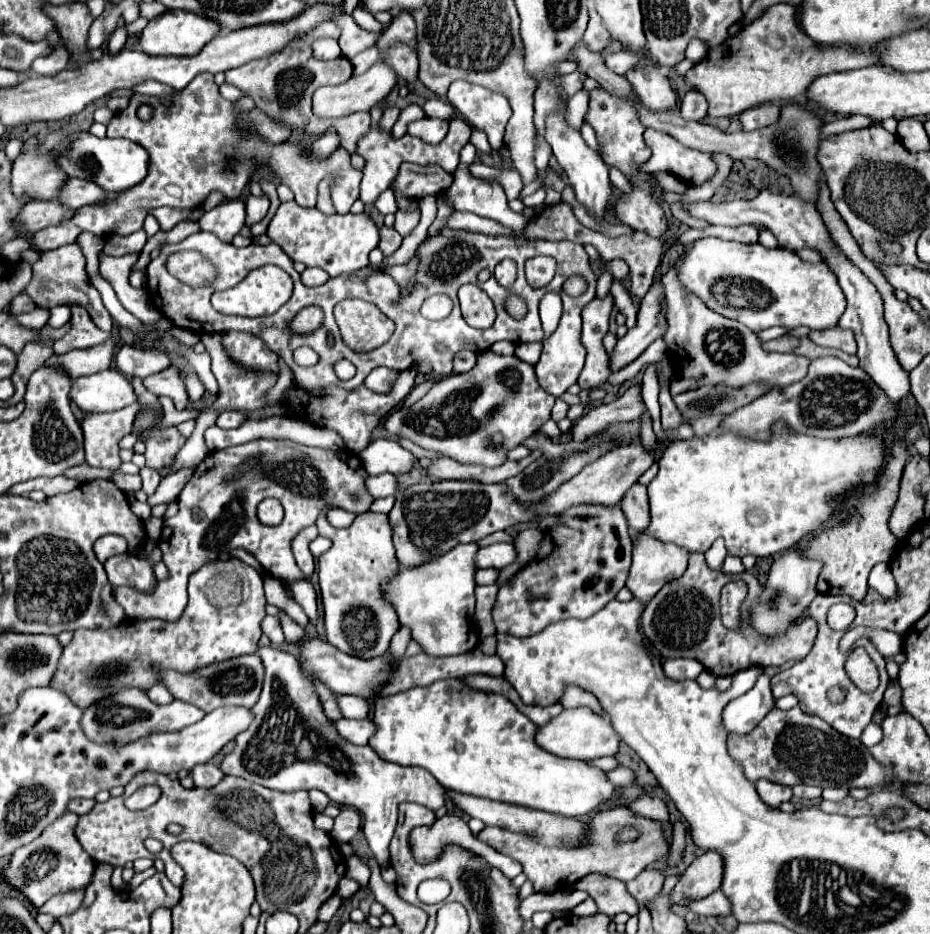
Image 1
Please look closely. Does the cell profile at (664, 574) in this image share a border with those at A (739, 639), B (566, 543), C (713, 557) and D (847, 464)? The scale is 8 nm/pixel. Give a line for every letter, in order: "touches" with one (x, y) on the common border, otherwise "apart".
A: touches (670, 579)
B: touches (631, 559)
C: apart
D: touches (667, 543)

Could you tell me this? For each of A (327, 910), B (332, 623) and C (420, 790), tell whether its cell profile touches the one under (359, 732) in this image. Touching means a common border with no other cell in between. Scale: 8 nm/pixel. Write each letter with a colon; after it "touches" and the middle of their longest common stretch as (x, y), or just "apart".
A: apart
B: apart
C: touches (344, 739)

